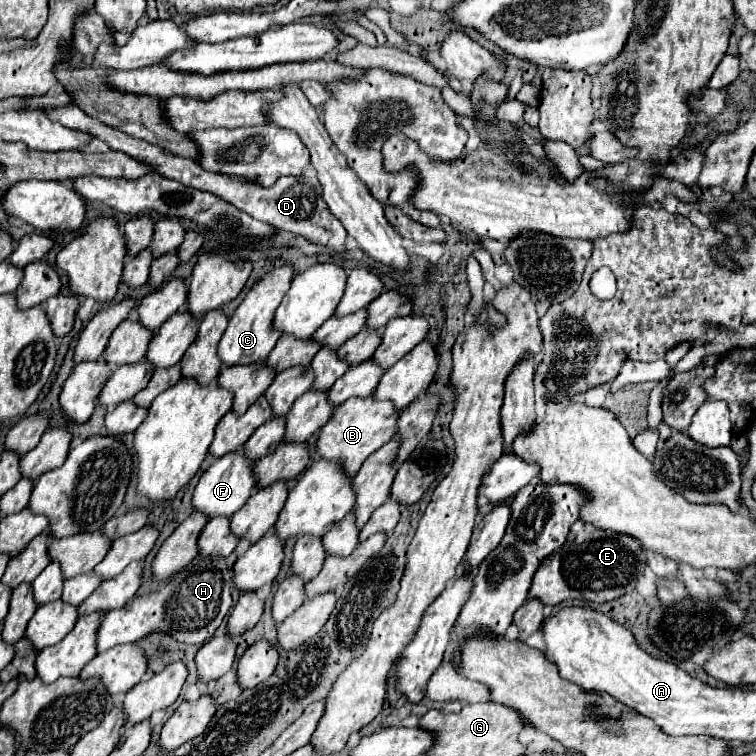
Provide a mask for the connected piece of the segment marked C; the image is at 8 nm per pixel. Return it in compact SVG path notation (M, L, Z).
M281 267L273 273L267 273L249 293L247 297L241 301L241 305L235 309L235 313L229 319L229 325L219 341L217 347L217 355L223 361L223 365L251 365L251 363L259 363L265 361L267 355L271 353L271 349L275 347L279 333L275 333L271 329L271 315L275 313L277 305L281 303L283 295L287 293L289 285L293 279L293 269L291 267Z

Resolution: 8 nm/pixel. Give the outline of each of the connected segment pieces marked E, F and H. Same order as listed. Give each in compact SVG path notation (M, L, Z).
M577 521L571 525L567 541L551 557L539 565L529 597L539 597L545 605L557 605L567 599L585 599L605 603L621 597L629 583L633 583L647 569L647 555L639 539L623 533L599 529L591 523Z
M243 451L229 453L227 457L217 459L201 477L193 491L193 511L203 513L209 519L213 517L231 517L239 507L245 505L245 501L251 497L255 487L253 477L253 463L243 457Z
M197 555L195 561L187 565L187 569L179 571L169 583L161 585L159 591L133 597L121 609L107 611L97 629L97 653L103 653L121 643L135 643L157 629L173 633L177 641L203 645L215 635L233 605L231 587L231 569L223 557Z

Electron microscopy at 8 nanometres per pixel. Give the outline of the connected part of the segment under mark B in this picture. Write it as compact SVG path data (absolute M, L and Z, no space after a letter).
M373 397L347 399L339 407L335 407L333 417L321 427L317 439L317 453L325 461L339 461L347 477L353 477L373 451L393 439L397 415L399 411L391 407L391 401L375 401Z

